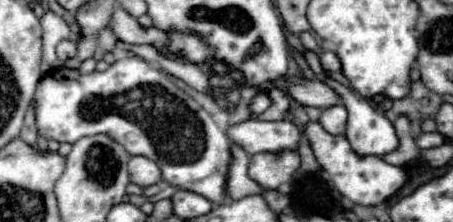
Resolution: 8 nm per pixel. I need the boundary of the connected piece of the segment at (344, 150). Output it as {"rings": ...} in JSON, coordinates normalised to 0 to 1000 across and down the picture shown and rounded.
{"rings":[[[678,550],[673,613],[687,640],[691,694],[709,757],[722,775],[735,838],[775,910],[801,919],[801,928],[832,928],[859,901],[868,874],[876,874],[903,811],[903,775],[894,748],[868,748],[845,730],[837,703],[806,703],[779,694],[779,667],[770,658],[762,613],[735,613],[709,577],[704,550]]]}

